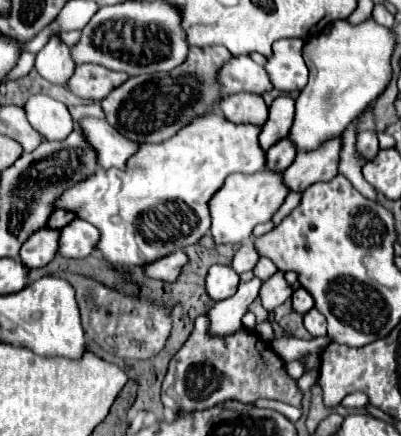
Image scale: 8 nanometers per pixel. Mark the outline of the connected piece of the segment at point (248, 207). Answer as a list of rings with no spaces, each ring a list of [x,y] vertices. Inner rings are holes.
[[[264,168],[254,174],[232,174],[224,186],[210,200],[212,214],[212,236],[216,244],[242,244],[252,236],[256,224],[270,222],[276,210],[282,206],[290,188],[282,182],[282,172]]]

